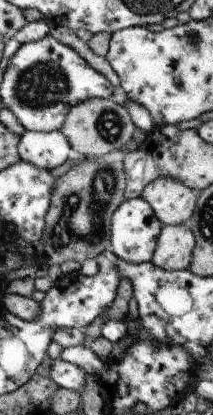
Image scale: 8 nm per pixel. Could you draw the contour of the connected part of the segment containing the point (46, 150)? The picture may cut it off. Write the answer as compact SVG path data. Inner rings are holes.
M60 130L26 131L19 138L20 158L44 170L52 171L61 166L68 159L70 150L72 148Z

